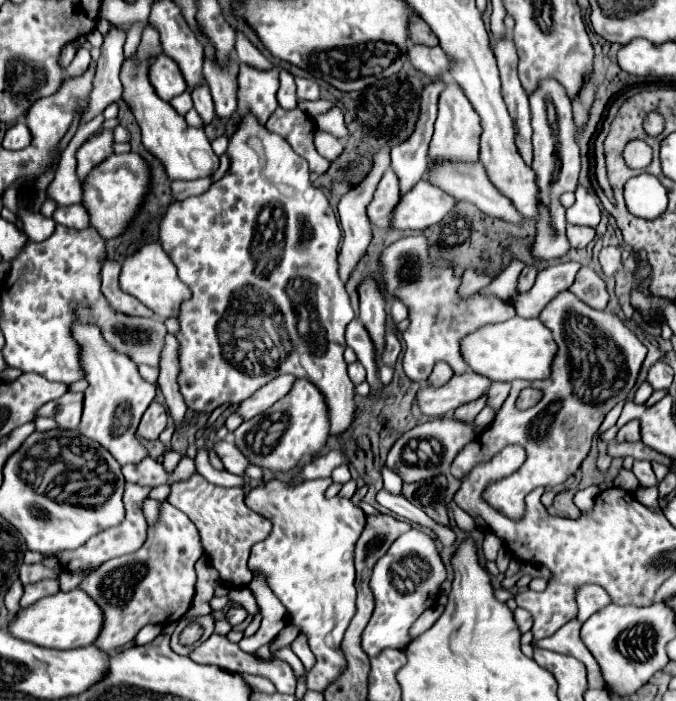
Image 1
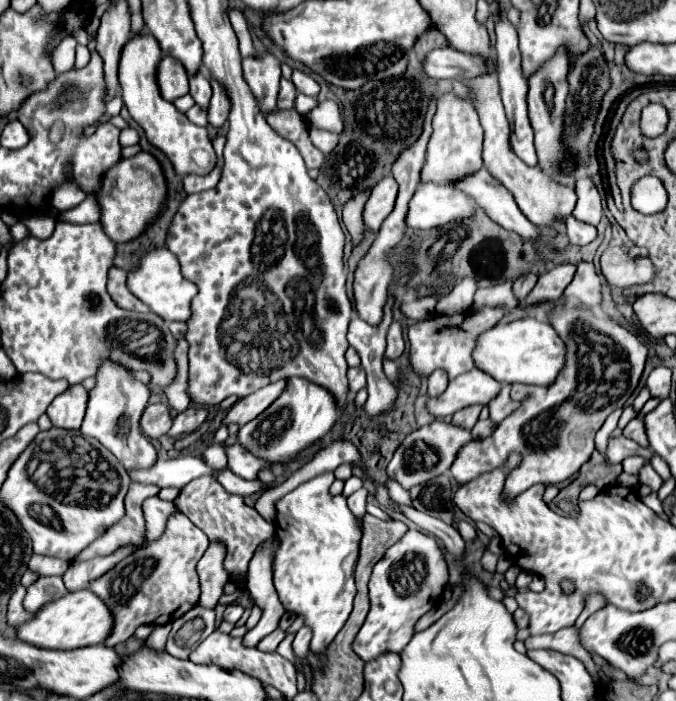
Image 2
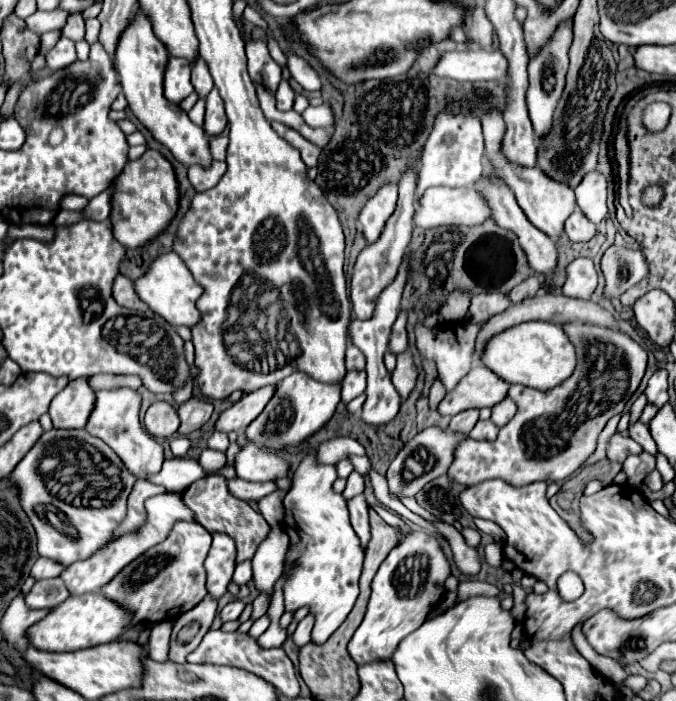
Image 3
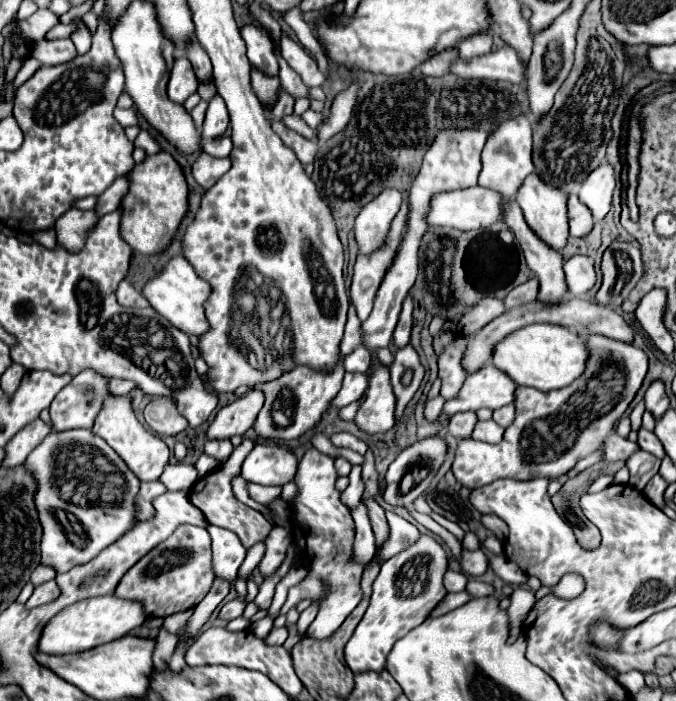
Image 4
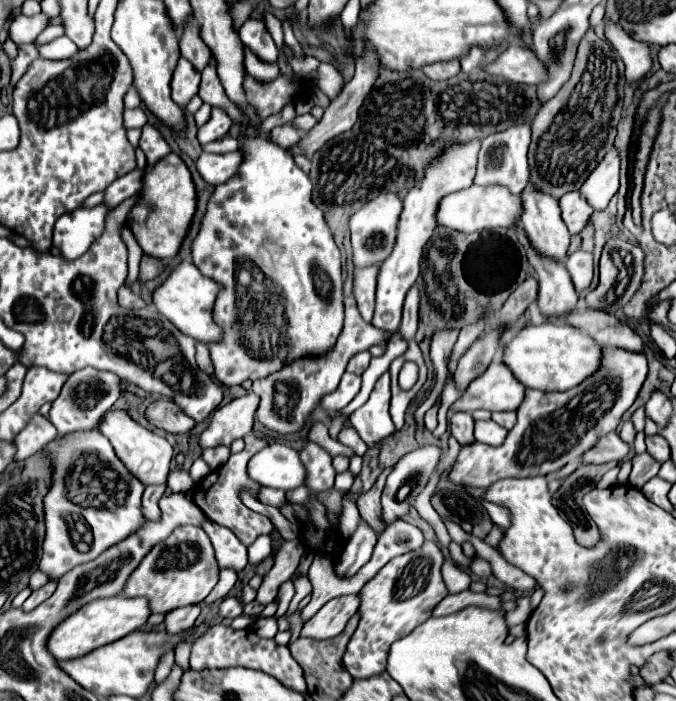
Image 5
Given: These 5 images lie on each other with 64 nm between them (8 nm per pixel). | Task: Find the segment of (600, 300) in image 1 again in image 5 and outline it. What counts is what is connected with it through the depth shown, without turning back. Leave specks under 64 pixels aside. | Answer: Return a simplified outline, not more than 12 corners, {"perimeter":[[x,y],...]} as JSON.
{"perimeter":[[574,252],[566,258],[576,292],[592,284],[594,256]]}

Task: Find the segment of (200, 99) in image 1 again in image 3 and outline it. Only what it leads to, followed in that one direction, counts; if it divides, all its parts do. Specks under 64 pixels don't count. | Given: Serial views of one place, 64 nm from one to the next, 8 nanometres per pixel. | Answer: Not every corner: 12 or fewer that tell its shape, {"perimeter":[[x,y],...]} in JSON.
{"perimeter":[[198,58],[192,66],[192,86],[206,98],[214,86],[208,66]]}

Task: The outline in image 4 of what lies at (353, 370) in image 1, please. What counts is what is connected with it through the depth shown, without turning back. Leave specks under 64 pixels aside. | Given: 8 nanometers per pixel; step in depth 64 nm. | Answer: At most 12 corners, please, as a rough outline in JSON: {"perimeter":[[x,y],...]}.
{"perimeter":[[346,372],[332,406],[344,408],[362,398],[366,374]]}

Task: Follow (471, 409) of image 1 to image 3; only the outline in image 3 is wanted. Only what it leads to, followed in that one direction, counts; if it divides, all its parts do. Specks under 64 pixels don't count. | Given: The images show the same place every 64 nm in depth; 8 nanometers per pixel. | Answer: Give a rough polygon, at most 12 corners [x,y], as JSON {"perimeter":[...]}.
{"perimeter":[[478,410],[452,416],[448,430],[468,434],[478,422]]}

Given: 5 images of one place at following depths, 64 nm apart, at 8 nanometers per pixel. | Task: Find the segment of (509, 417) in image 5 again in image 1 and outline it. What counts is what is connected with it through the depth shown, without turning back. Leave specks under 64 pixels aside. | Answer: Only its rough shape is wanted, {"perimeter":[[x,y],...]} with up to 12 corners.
{"perimeter":[[492,382],[488,406],[500,410],[510,392],[508,382]]}

